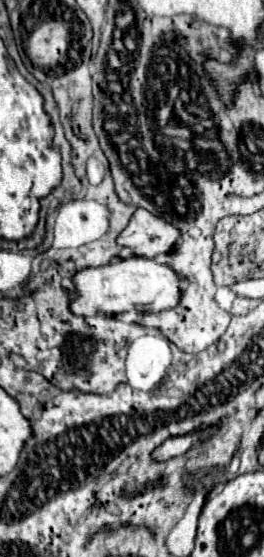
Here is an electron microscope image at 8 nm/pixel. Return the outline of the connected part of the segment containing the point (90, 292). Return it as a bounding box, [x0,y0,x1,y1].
[70,257,182,315]

